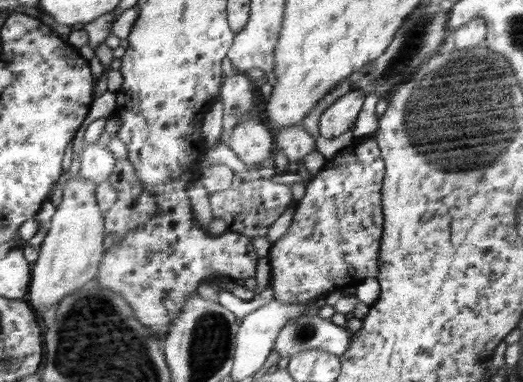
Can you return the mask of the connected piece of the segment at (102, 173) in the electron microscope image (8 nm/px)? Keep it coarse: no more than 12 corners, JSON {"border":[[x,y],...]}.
{"border":[[106,132],[85,145],[81,176],[99,186],[110,179],[120,160]]}

